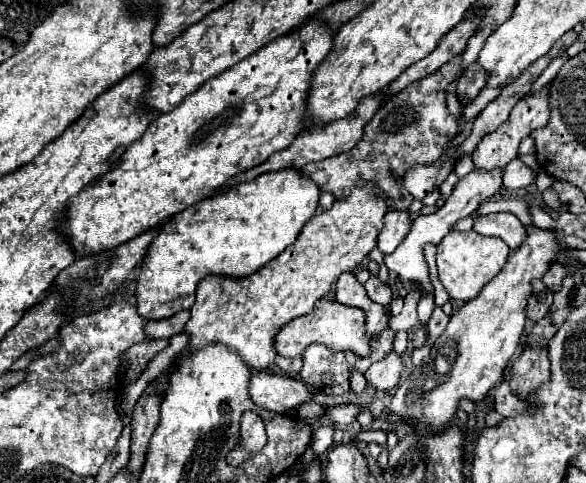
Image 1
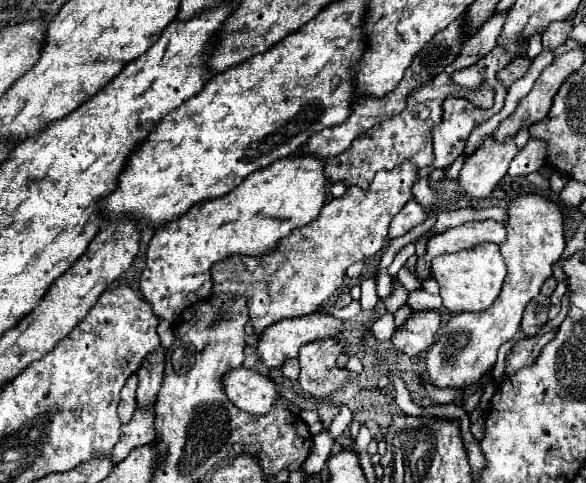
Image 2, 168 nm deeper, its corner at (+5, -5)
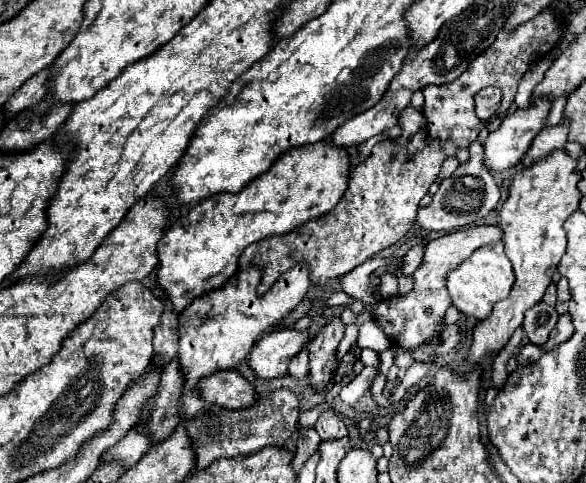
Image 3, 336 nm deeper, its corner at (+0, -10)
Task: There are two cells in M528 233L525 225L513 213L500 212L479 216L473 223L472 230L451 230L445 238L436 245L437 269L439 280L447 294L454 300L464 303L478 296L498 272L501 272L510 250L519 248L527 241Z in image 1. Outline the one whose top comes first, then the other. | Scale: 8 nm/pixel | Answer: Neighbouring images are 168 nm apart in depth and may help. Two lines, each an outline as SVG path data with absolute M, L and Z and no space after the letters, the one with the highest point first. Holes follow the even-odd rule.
M509 212L479 216L473 223L472 229L483 236L501 238L510 250L519 248L528 238L525 225L515 214Z
M473 229L469 231L451 230L436 245L436 248L438 278L443 288L447 290L451 299L461 300L464 303L476 298L481 289L492 281L498 272L501 272L510 251L501 238L483 236Z

